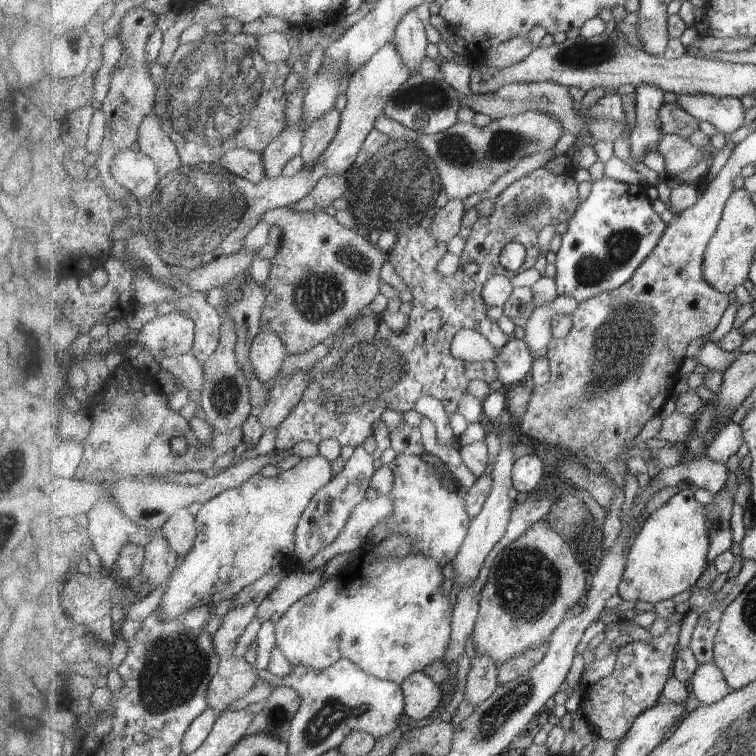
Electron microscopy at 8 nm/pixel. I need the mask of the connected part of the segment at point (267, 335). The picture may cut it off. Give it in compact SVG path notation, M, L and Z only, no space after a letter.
M261 331L253 341L250 359L261 382L275 382L284 369L288 352L283 339L272 332Z

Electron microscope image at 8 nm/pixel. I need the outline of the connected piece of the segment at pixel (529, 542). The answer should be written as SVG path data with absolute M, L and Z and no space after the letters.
M543 520L534 524L527 532L525 532L525 534L523 534L523 536L520 536L515 542L509 544L507 548L503 547L503 550L493 557L489 580L482 590L480 615L474 633L472 634L476 654L489 655L490 657L493 657L493 660L499 664L499 666L501 666L504 662L511 660L517 654L524 653L529 649L539 649L540 647L547 645L548 640L557 630L557 627L569 617L569 610L571 610L573 606L577 606L579 600L581 600L585 594L588 594L587 586L585 586L585 578L587 578L587 572L585 572L583 564L581 564L581 562L577 560L577 556L575 556L574 544L565 540L564 536L561 536L561 533L557 532L557 529L553 528L553 525L549 521Z

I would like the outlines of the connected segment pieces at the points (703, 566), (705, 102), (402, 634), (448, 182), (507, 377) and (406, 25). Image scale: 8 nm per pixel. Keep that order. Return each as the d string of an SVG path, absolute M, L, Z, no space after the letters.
M694 487L679 491L642 524L629 548L626 571L618 590L622 599L651 602L655 606L689 590L707 570L710 538L706 505L693 498L693 491Z
M678 95L676 102L701 122L716 126L725 136L740 129L745 120L746 108L737 97Z
M369 541L365 542L364 546L359 551L354 551L352 555L354 560L350 568L347 568L345 572L341 572L332 579L329 579L321 588L315 589L312 593L298 600L287 612L285 612L285 614L283 614L281 620L276 624L276 645L281 648L283 654L287 656L293 667L303 665L316 669L326 669L332 664L335 664L338 660L349 659L374 677L402 685L405 679L411 676L415 671L425 670L427 664L431 664L435 662L435 660L443 662L446 652L448 651L449 641L452 639L453 612L449 615L451 600L449 600L449 597L442 590L446 580L445 576L443 576L443 570L441 570L442 566L435 559L430 559L428 556L425 556L425 553L417 553L413 550L401 560L398 560L393 552L391 552L389 558L381 560L381 558L374 558L374 556L372 556L372 548L374 547L377 546L371 544Z
M529 111L497 118L486 127L478 127L475 123L464 123L460 120L445 132L434 135L419 135L416 143L429 155L437 167L442 186L449 200L464 201L474 192L487 195L496 180L519 166L519 163L526 156L536 155L543 151L552 151L564 133L564 124L556 116L539 111Z
M525 339L509 341L496 356L493 362L497 365L498 380L507 389L525 380L532 372L536 356Z
M411 9L400 20L393 44L401 53L405 64L409 67L410 73L419 75L421 64L427 58L427 28L426 20L418 15L418 9Z

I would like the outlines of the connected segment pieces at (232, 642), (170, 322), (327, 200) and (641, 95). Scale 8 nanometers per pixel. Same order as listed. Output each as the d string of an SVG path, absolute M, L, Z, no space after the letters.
M249 603L242 607L230 609L223 616L221 627L212 634L215 650L221 658L233 656L240 636L247 630L251 621L256 618L257 603Z
M183 314L156 315L137 335L136 345L149 350L155 358L159 354L172 357L192 350L196 337L196 324Z
M331 175L324 177L317 183L311 195L306 196L299 203L295 203L291 209L303 212L318 213L325 208L333 206L349 188L349 178L344 175Z
M645 83L636 87L637 116L628 140L631 158L642 162L648 152L658 150L659 143L665 136L660 121L660 108L664 105L665 91L656 84Z

